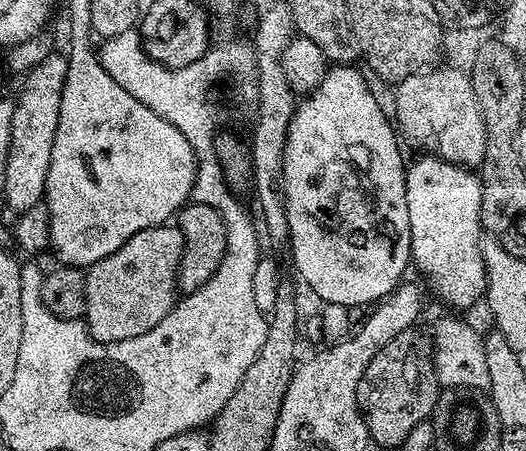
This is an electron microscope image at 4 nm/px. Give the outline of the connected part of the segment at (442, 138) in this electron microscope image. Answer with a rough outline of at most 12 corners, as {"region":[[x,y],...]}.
{"region":[[445,63],[397,82],[405,144],[481,166],[470,75]]}

